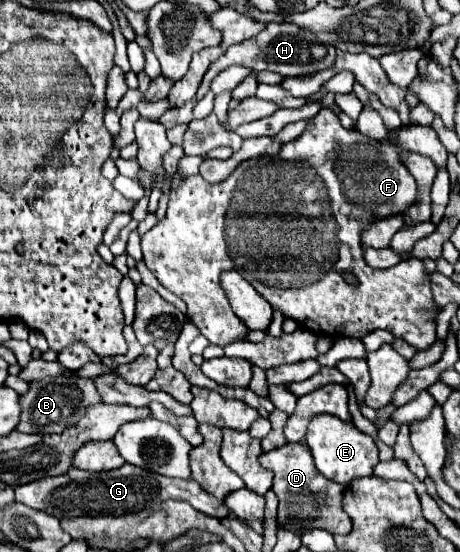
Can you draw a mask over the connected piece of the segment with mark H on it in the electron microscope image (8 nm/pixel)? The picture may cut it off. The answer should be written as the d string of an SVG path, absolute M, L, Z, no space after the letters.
M269 23L267 29L263 29L251 41L231 45L225 51L225 55L221 55L211 65L211 69L207 71L207 75L203 77L203 81L199 85L197 99L203 99L203 95L209 91L209 83L213 81L213 77L231 65L243 65L253 71L275 71L275 73L281 73L283 77L307 77L307 75L315 75L319 71L325 71L327 67L331 67L331 63L335 63L335 55L337 55L337 49L333 45L311 43L311 31L307 31L303 27L297 27L293 23Z

